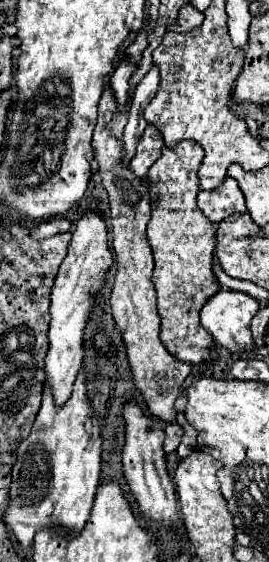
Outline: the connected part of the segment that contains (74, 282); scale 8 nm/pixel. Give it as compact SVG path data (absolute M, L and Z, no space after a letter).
M85 214L75 224L69 252L59 266L51 290L51 324L49 324L49 352L45 356L45 386L51 388L55 404L63 406L83 362L83 328L91 312L93 292L103 284L103 276L111 266L111 252L107 248L107 228L99 214Z

